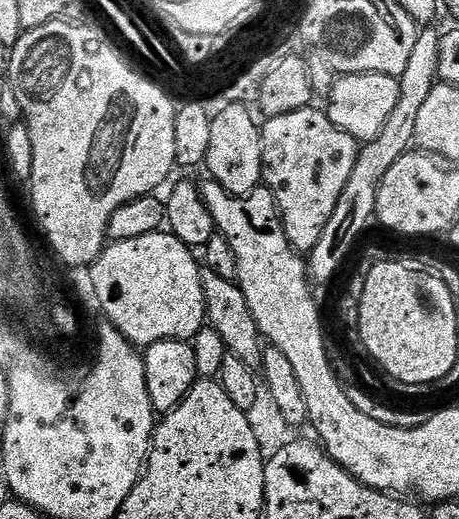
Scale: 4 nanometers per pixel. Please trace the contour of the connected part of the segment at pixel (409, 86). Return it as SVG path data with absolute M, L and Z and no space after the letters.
M435 27L420 28L417 43L413 43L413 52L405 71L400 75L401 95L397 95L397 107L393 107L393 115L385 119L385 127L381 127L381 135L377 139L366 142L357 155L357 163L353 167L353 175L349 175L349 183L345 183L345 191L341 191L341 199L337 203L337 211L333 211L333 219L321 231L321 239L317 239L317 247L309 254L309 276L312 282L331 281L335 272L343 265L343 260L351 253L355 240L363 233L363 228L375 217L377 191L381 187L381 179L389 172L389 167L401 159L412 148L417 131L417 114L421 112L421 103L429 99L429 91L439 81L439 64L441 63L441 33Z

